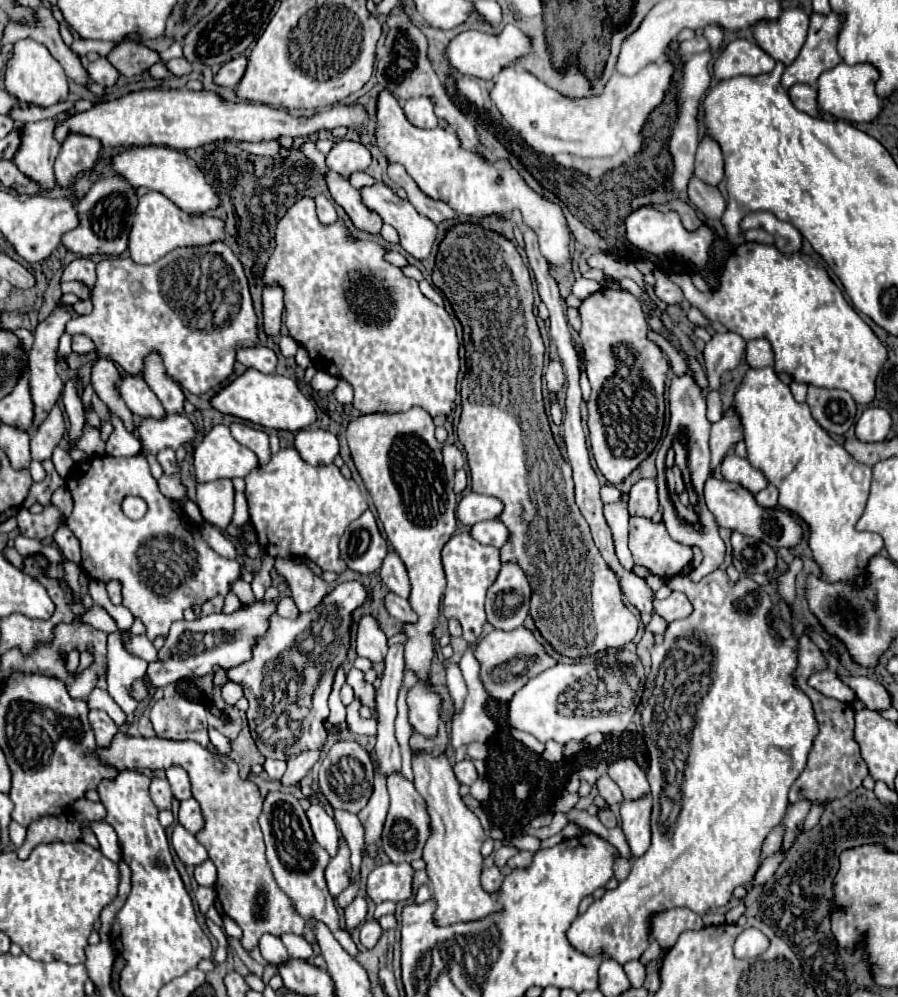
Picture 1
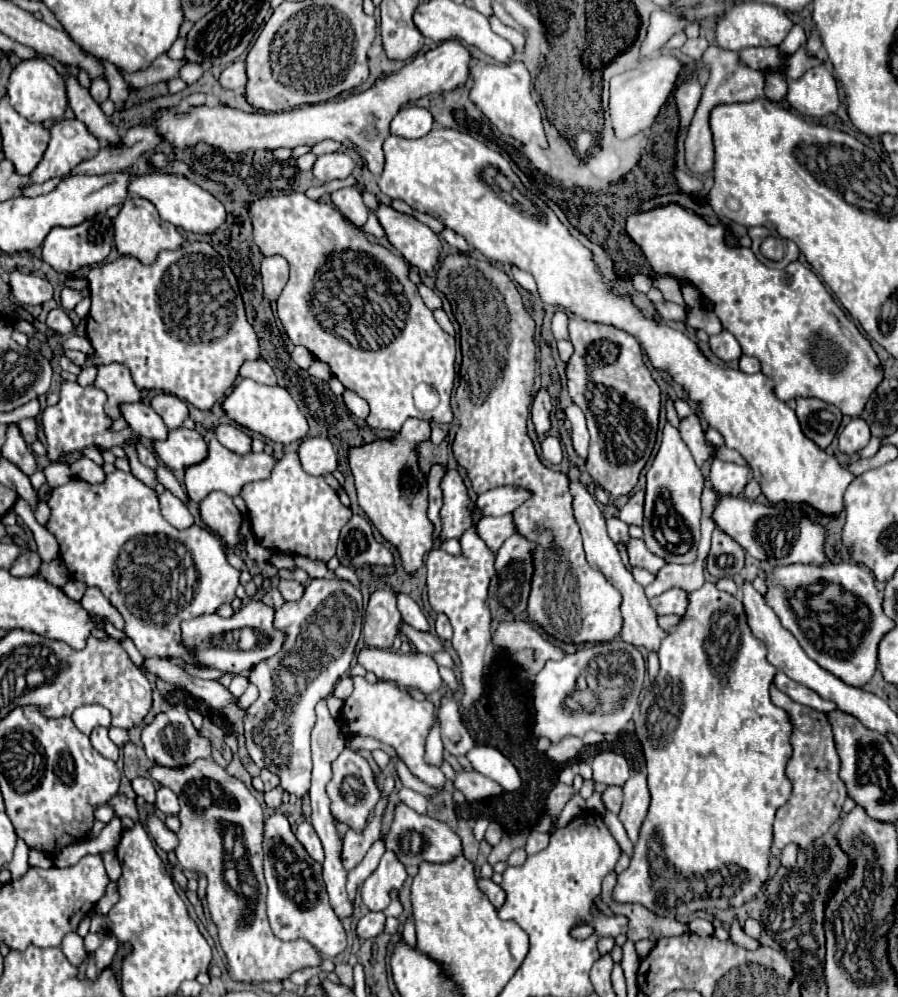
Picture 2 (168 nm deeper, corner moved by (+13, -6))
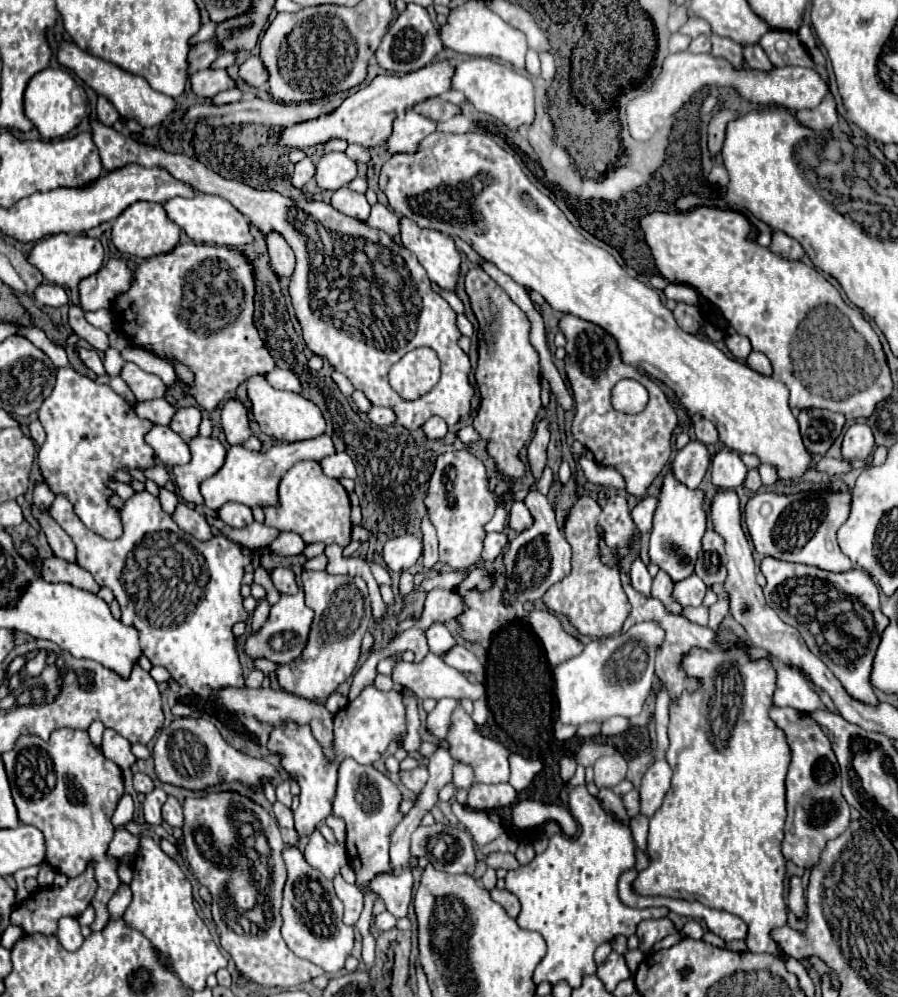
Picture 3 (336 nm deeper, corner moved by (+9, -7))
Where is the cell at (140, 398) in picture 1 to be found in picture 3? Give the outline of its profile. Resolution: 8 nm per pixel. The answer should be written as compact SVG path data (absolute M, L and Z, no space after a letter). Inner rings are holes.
M155 425L147 435L145 441L153 447L157 459L165 465L165 467L175 467L175 465L185 465L191 461L191 453L189 453L189 445L177 437L177 433L173 433L169 427L163 425Z

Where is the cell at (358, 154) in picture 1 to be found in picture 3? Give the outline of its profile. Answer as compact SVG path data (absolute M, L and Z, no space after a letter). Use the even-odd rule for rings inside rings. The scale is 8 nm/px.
M325 153L317 163L317 185L321 189L337 191L357 177L357 165L345 153Z

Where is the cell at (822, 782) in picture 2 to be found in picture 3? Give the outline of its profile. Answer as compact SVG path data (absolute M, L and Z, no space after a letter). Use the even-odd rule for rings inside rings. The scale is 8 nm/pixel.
M771 707L771 721L785 733L791 749L787 773L787 821L783 839L783 857L799 867L817 865L829 839L839 837L849 827L849 805L841 797L841 777L835 753L821 727L805 713L789 707Z

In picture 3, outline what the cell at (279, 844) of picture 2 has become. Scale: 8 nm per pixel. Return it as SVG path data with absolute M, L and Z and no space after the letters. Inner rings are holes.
M287 847L283 857L287 863L287 883L281 907L283 939L297 957L319 965L327 973L337 973L343 969L345 959L353 949L353 927L343 923L343 903L337 899L333 883L321 877L321 873L305 861L297 847Z

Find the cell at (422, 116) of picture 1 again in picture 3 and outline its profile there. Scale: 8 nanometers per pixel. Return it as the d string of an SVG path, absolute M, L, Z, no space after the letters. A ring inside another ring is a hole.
M409 109L407 113L399 115L393 121L393 131L389 139L385 141L385 149L395 155L395 153L417 153L419 143L435 131L435 123L429 121L429 117L423 117Z

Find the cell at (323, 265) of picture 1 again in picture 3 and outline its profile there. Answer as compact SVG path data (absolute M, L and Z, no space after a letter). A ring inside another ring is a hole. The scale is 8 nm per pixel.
M99 121L93 123L93 141L99 149L105 173L129 163L165 167L173 177L195 185L201 193L227 199L247 215L263 235L267 231L279 231L297 257L289 293L297 319L303 325L307 347L315 355L325 357L355 389L363 391L373 405L391 407L397 413L397 425L417 429L429 417L439 415L453 427L471 411L471 399L475 395L469 381L471 361L459 347L461 333L455 323L457 315L449 303L431 289L431 281L417 257L403 245L397 245L387 233L347 217L323 201L295 203L277 191L253 189L239 181L227 181L197 159L159 151L129 135L117 133L113 127L105 127ZM299 225L317 225L319 233L301 235ZM417 347L433 347L437 351L443 363L443 375L431 393L417 401L405 401L391 389L387 373L399 357Z

